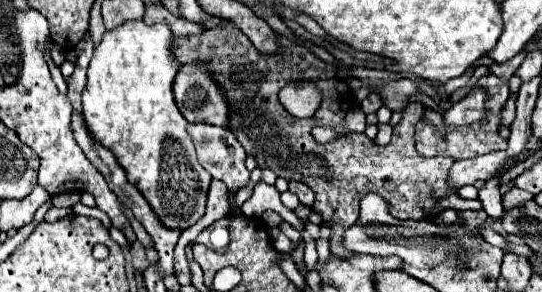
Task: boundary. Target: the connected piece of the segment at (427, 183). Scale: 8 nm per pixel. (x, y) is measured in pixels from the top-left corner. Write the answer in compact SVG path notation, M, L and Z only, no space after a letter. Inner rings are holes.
M229 21L217 29L207 29L201 35L177 37L175 55L181 65L185 63L209 63L211 75L217 83L223 85L229 99L229 131L239 139L249 155L257 157L259 167L273 169L279 177L287 181L301 181L309 185L315 193L313 211L323 217L329 225L331 253L339 259L355 255L345 249L343 233L357 221L359 199L363 193L379 193L391 209L391 215L397 219L425 219L435 217L441 211L435 207L447 197L457 193L449 187L449 167L453 159L433 157L421 159L415 148L415 123L423 119L425 107L421 103L411 103L397 127L393 129L393 139L387 145L377 145L365 133L361 135L361 145L347 145L349 139L337 139L331 145L317 145L311 129L315 125L337 127L345 113L349 111L349 93L345 83L337 79L337 67L323 63L307 47L297 45L285 37L279 37L281 51L277 55L259 53L253 43ZM293 81L311 81L323 91L323 101L313 117L295 119L279 103L277 93Z

